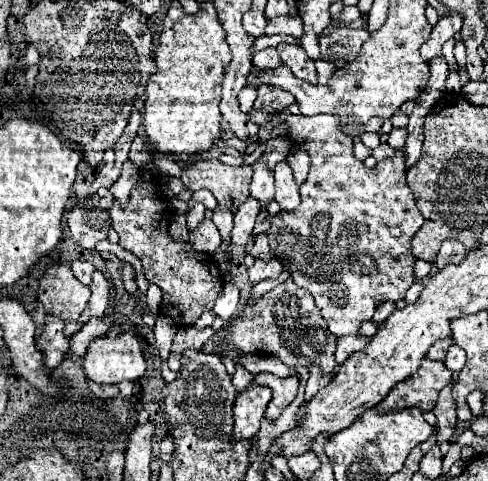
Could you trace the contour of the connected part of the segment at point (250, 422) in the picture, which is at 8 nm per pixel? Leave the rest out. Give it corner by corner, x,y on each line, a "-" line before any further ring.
250,384
242,394
236,396
234,404
234,438
254,438
254,434
260,430
260,420
264,416
264,410
270,402
272,392
266,386

